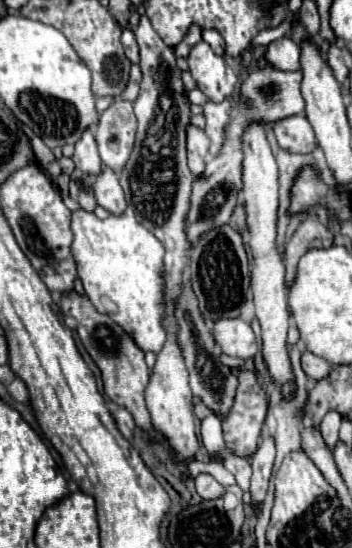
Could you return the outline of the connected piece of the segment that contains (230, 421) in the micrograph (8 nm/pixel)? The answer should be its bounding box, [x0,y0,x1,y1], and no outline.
[222,369,266,457]

